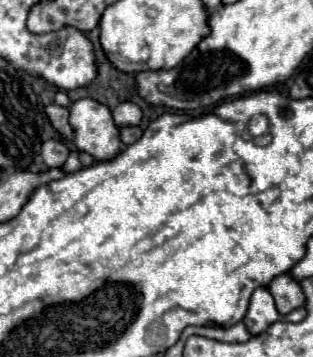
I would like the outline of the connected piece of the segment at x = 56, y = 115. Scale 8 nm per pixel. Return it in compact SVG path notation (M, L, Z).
M48 104L48 106L46 106L46 114L48 114L50 124L52 124L66 140L72 140L72 138L74 138L74 130L72 130L72 126L70 126L70 122L68 122L68 118L70 118L68 108L58 106L58 104Z

